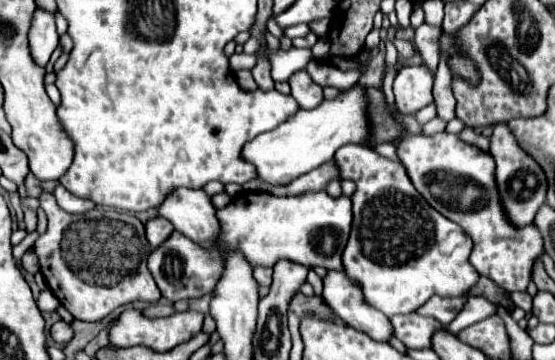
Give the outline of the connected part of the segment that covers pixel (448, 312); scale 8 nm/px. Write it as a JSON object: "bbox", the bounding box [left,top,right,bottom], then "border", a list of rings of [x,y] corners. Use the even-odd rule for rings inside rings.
{"bbox":[416,296,466,326],"border":[[[434,296],[422,308],[418,308],[416,314],[432,316],[438,322],[442,322],[444,326],[448,326],[454,320],[454,316],[460,312],[464,302],[466,302],[466,298],[440,298],[440,296]]]}

